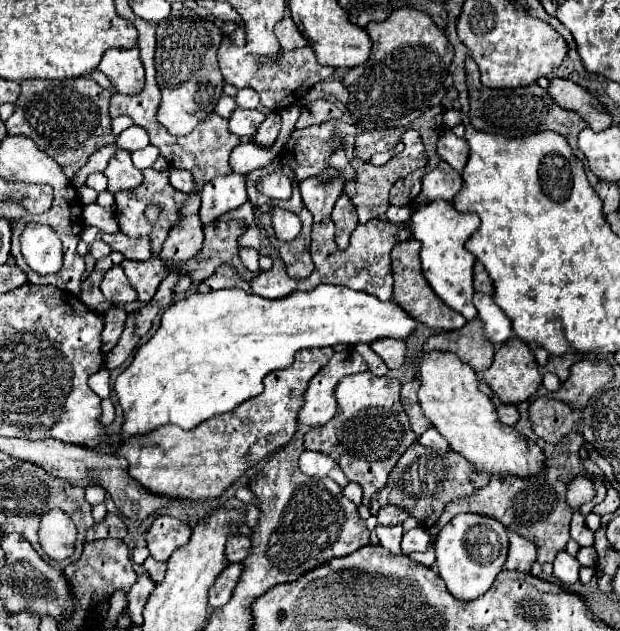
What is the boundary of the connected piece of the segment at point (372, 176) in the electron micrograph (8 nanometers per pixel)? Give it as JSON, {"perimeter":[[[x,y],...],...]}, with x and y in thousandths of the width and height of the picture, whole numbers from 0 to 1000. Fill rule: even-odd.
{"perimeter":[[[669,206],[663,209],[653,209],[650,212],[650,241],[644,241],[640,250],[627,254],[624,260],[618,263],[602,263],[602,260],[589,260],[582,263],[582,295],[576,298],[560,298],[560,307],[579,339],[579,352],[589,355],[602,345],[615,345],[621,339],[621,333],[627,330],[627,298],[634,295],[634,288],[640,288],[644,282],[653,282],[660,273],[685,263],[685,241],[682,241],[682,228],[679,228],[679,219]]]}

